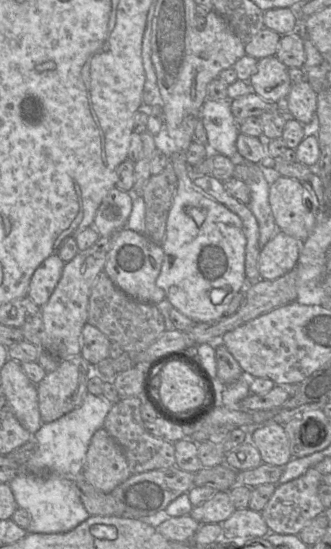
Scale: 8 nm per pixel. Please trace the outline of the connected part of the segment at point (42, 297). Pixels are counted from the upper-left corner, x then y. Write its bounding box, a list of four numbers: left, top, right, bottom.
[28,253,65,307]

